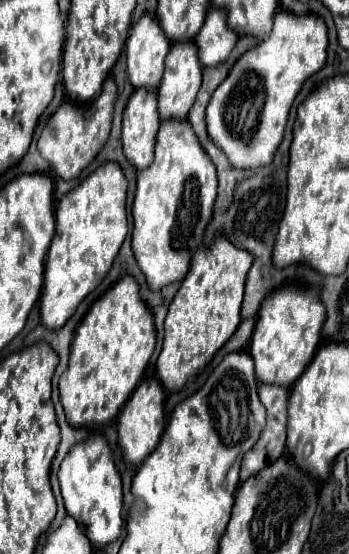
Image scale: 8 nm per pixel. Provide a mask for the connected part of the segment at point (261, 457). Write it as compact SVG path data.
M260 385L260 403L266 407L266 427L256 441L256 447L248 451L240 467L240 483L256 475L268 463L280 459L286 451L286 417L288 417L288 387L284 385Z

